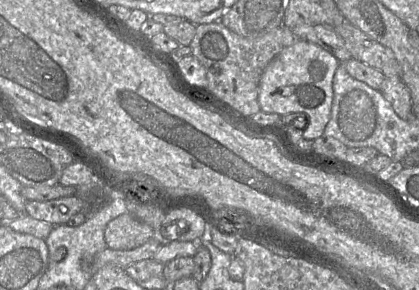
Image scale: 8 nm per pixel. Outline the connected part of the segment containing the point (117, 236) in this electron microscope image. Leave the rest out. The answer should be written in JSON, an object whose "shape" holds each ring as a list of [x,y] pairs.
{"shape":[[[130,213],[122,214],[108,222],[104,238],[108,248],[131,250],[154,237],[154,229]]]}

